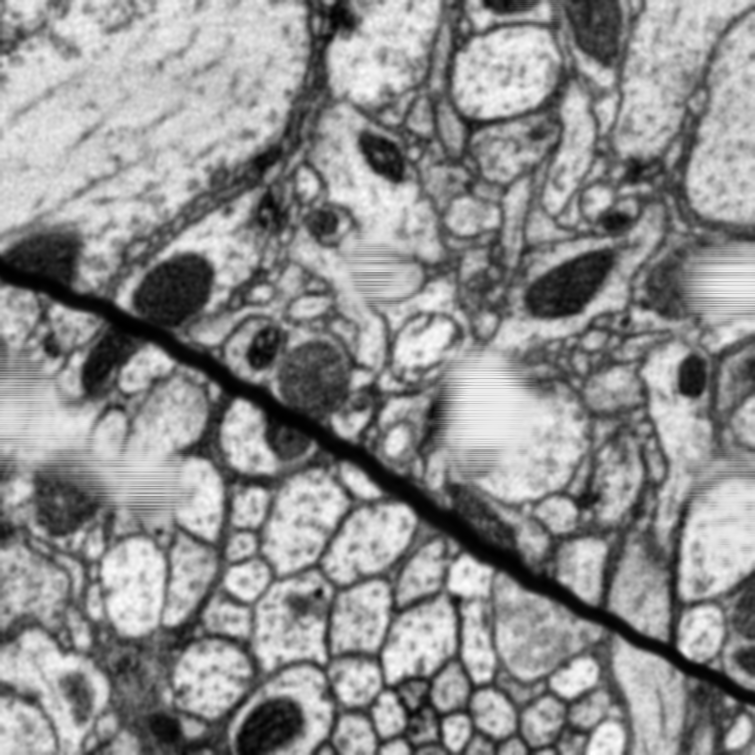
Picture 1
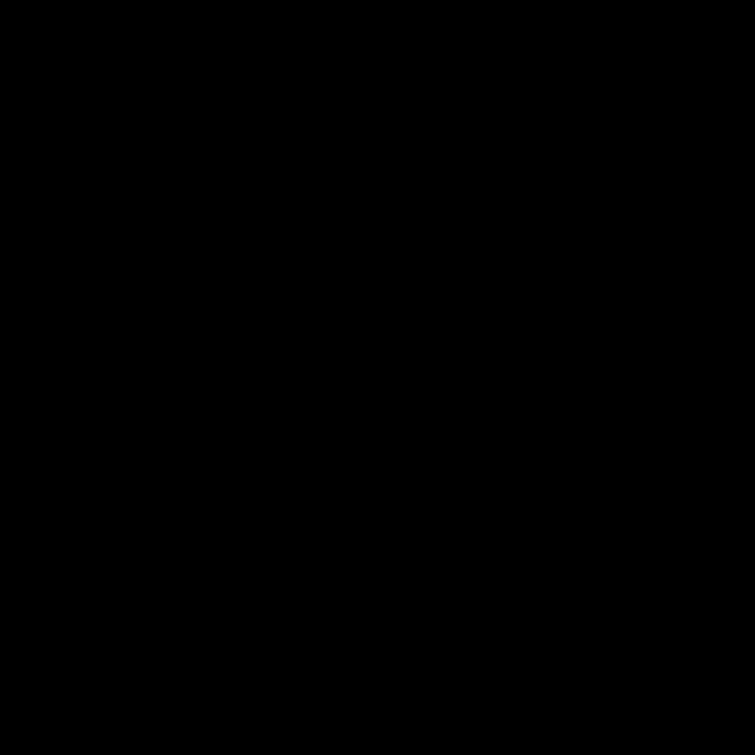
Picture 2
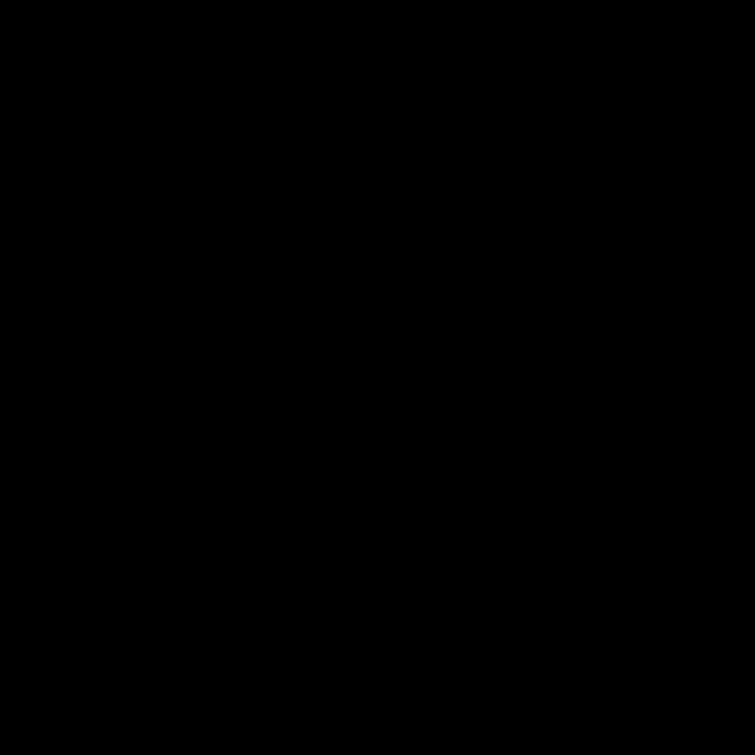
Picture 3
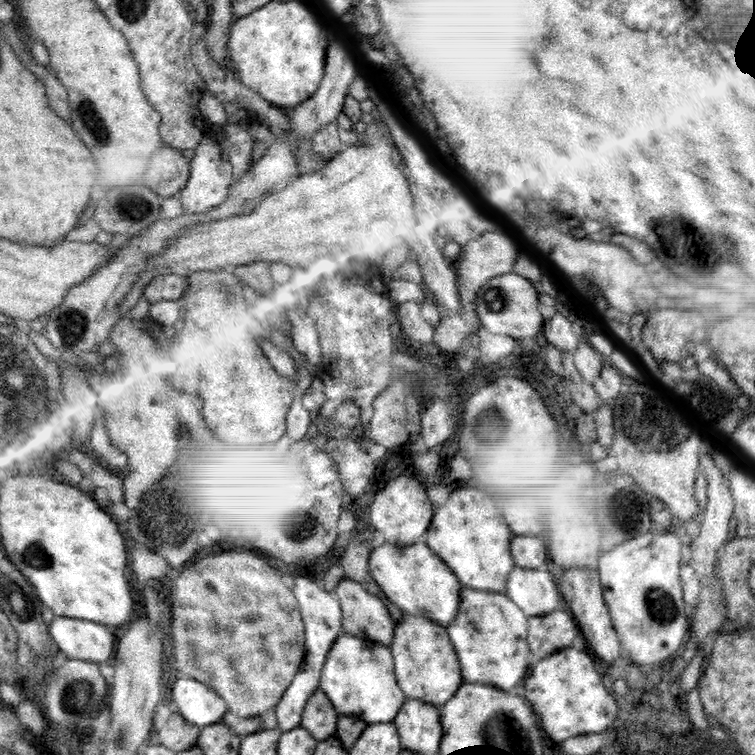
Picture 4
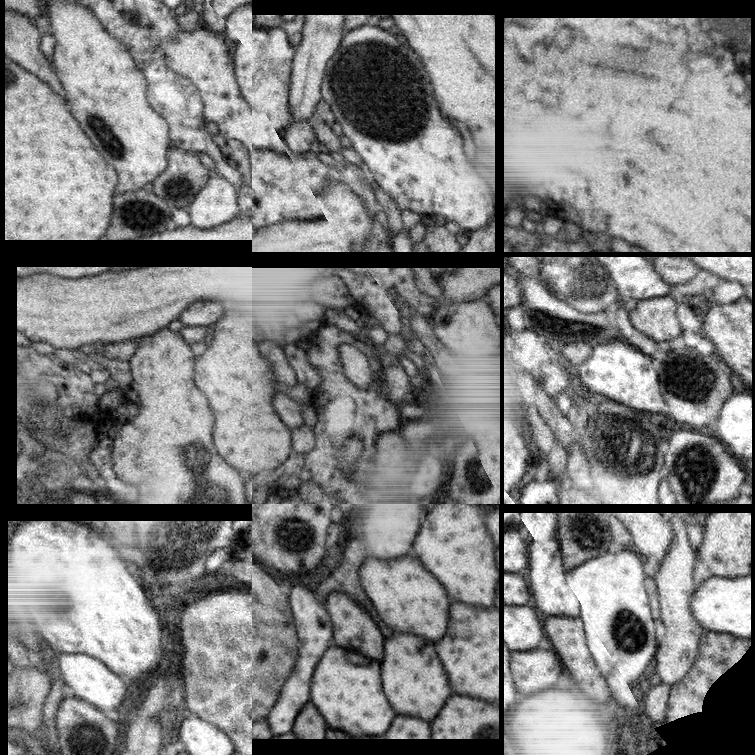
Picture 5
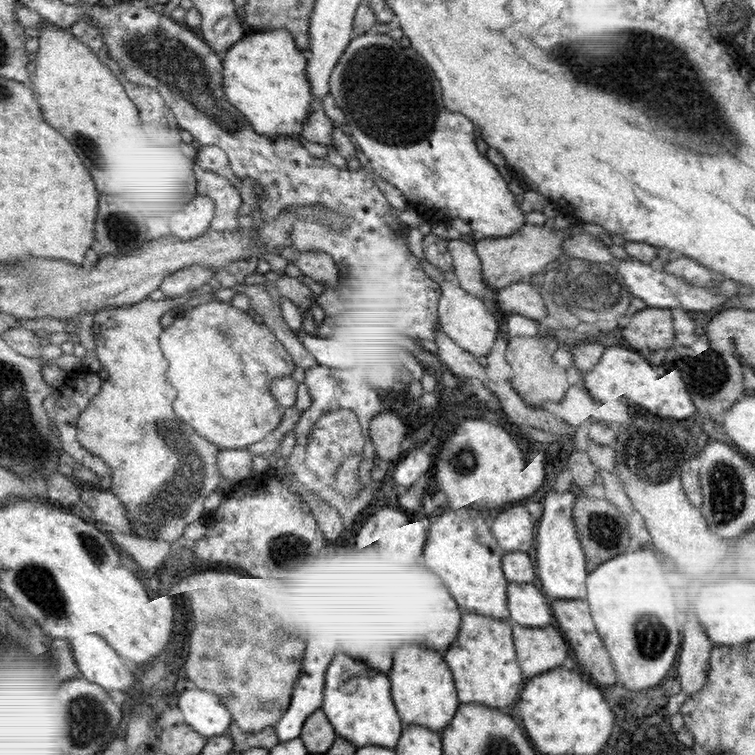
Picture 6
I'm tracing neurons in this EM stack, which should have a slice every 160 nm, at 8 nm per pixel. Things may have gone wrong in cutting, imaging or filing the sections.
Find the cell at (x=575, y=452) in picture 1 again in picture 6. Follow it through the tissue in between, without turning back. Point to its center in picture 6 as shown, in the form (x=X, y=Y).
(x=222, y=362)

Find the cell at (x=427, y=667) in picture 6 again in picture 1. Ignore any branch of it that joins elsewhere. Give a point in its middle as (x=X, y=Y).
(x=361, y=616)

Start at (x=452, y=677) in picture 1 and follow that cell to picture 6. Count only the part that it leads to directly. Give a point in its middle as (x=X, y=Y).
(x=320, y=736)

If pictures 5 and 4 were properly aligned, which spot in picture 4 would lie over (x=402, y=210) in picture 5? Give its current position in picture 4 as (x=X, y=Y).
(x=433, y=192)

